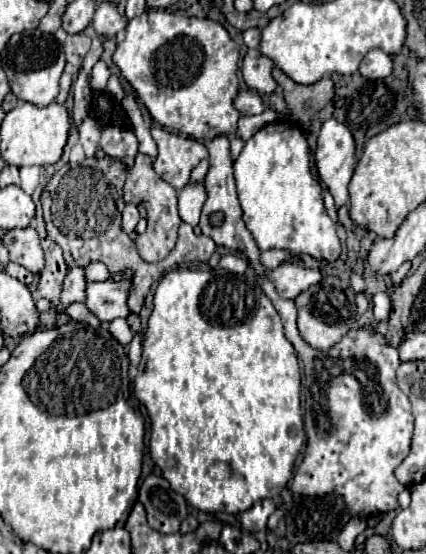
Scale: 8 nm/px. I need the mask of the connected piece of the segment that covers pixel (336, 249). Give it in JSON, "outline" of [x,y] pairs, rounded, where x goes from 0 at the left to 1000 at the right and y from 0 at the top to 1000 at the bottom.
{"outline":[[[648,217],[610,231],[549,289],[549,321],[559,339],[559,361],[573,383],[577,412],[592,419],[610,451],[681,451],[685,458],[723,458],[742,469],[784,473],[798,462],[798,433],[789,422],[789,401],[761,375],[756,339],[728,314],[728,271],[718,242],[690,220]]]}

